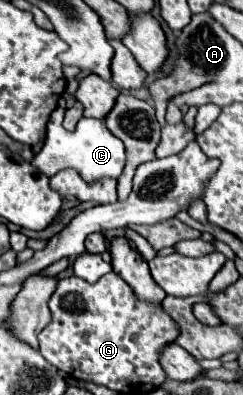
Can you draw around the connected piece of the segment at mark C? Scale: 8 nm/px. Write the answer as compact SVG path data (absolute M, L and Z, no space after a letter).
M59 106L51 113L46 143L40 149L40 153L34 155L32 165L42 173L46 173L48 177L56 175L62 169L72 167L72 169L78 169L86 181L96 181L100 177L118 179L126 163L124 143L118 137L114 137L100 119L80 119L76 125L76 131L70 133L62 126L64 113L65 109Z

